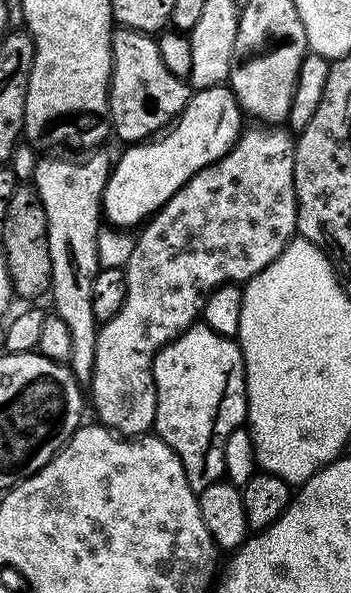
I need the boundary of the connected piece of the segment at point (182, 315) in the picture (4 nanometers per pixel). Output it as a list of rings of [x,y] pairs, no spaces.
[[[280,126],[252,127],[256,128],[245,127],[225,156],[198,170],[135,233],[133,249],[123,266],[126,302],[122,302],[114,318],[99,325],[90,385],[90,408],[96,411],[95,419],[118,436],[139,438],[153,431],[156,387],[152,363],[158,350],[197,323],[206,298],[219,284],[243,285],[253,280],[297,235],[293,133]]]

